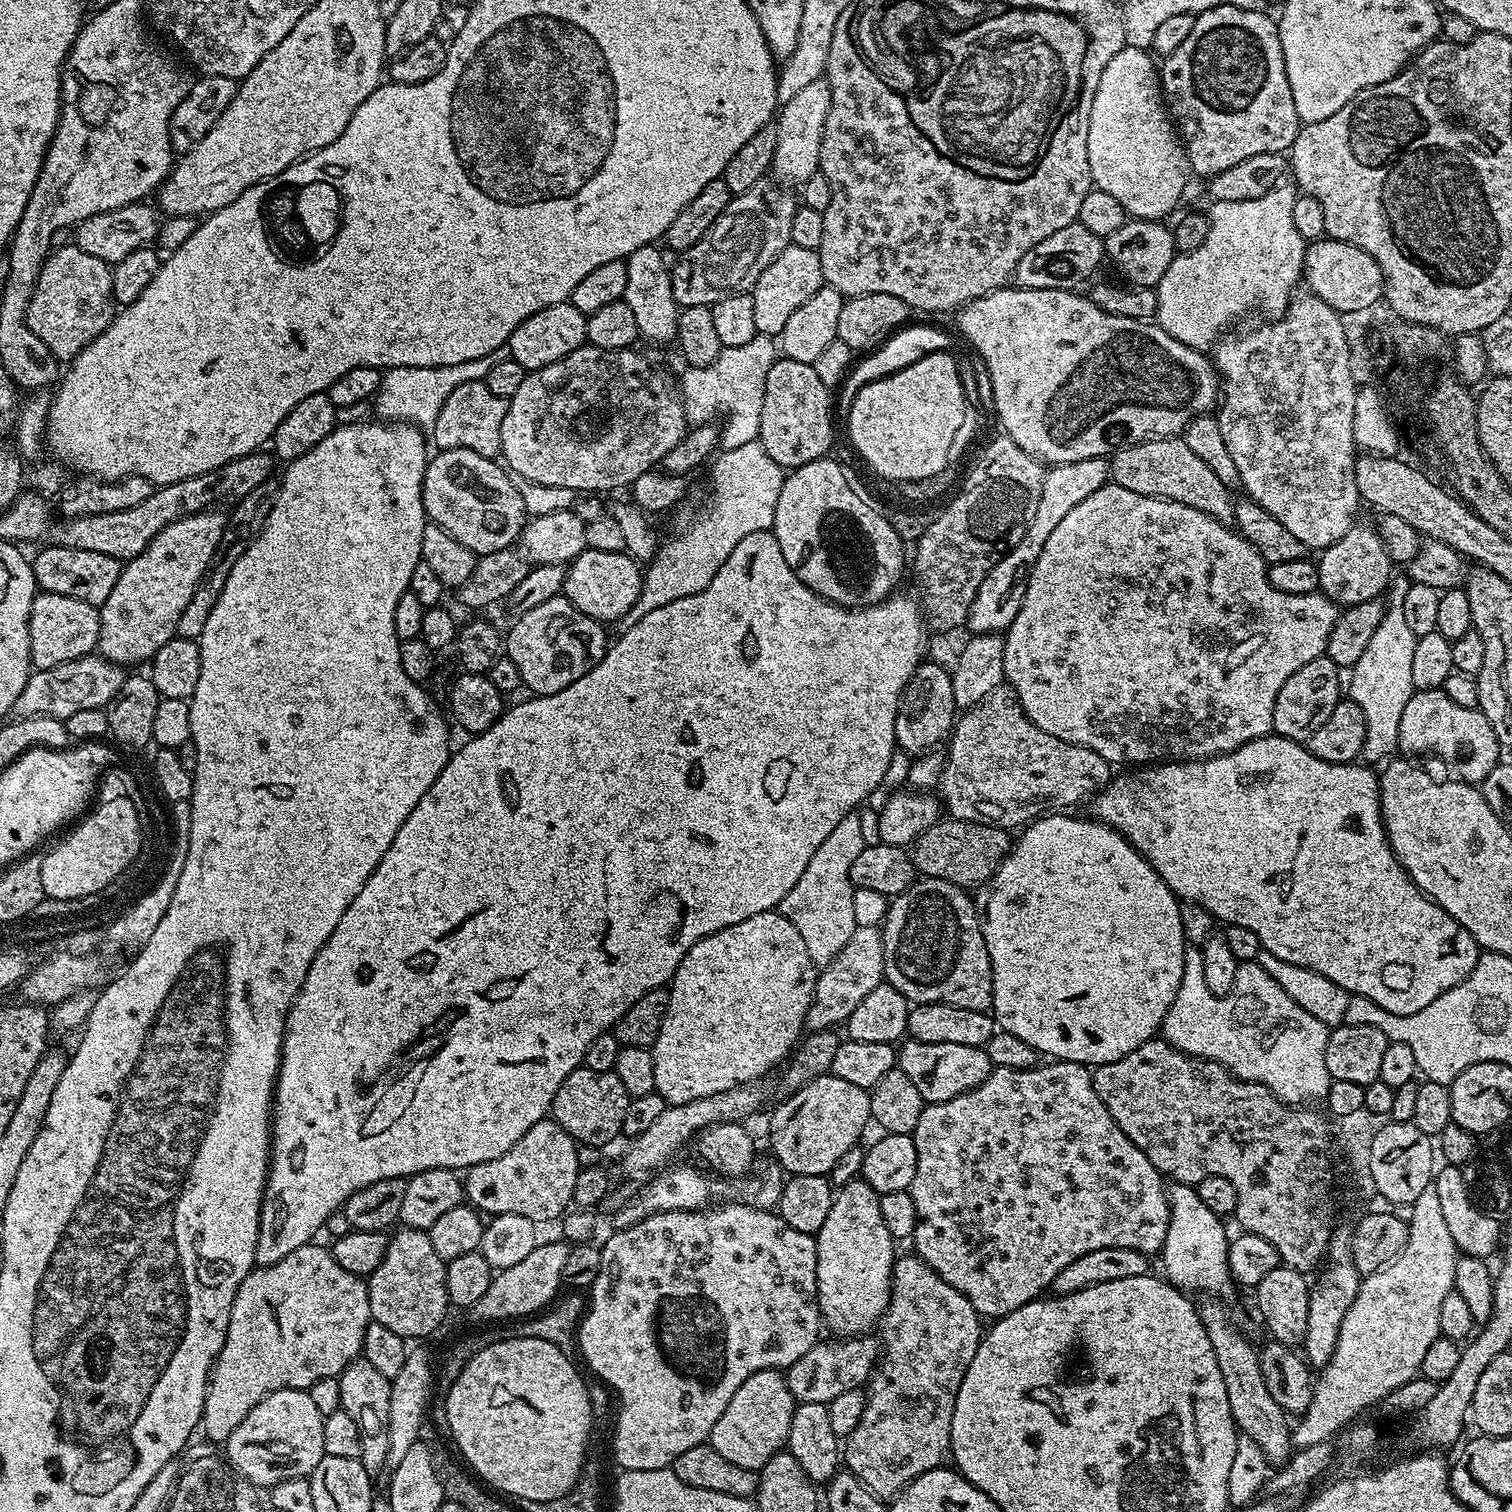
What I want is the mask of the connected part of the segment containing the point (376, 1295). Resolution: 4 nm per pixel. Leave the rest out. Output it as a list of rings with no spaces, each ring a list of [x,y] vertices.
[[[406,1227],[399,1231],[391,1233],[382,1262],[378,1262],[366,1280],[372,1318],[375,1323],[405,1338],[428,1336],[439,1330],[444,1315],[450,1311],[446,1290],[448,1265],[438,1258],[427,1231]]]

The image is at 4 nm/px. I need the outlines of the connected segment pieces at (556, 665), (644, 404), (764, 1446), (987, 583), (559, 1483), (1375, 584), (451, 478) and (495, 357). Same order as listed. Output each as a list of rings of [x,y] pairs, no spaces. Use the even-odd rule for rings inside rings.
[[[563,594],[526,610],[511,622],[512,629],[506,632],[506,654],[518,666],[521,685],[537,696],[558,694],[570,682],[578,682],[582,674],[602,662],[610,647],[605,625],[582,614]]]
[[[585,346],[566,354],[566,358],[558,358],[558,362],[550,362],[550,366],[542,366],[538,370],[525,375],[518,394],[508,401],[506,418],[502,418],[502,446],[500,456],[503,463],[522,474],[530,482],[542,483],[546,486],[570,487],[577,494],[605,494],[611,488],[627,489],[638,478],[638,474],[653,471],[661,463],[663,457],[670,453],[674,446],[682,443],[688,435],[690,425],[684,417],[684,401],[677,389],[643,356],[635,347],[622,350],[602,350]]]
[[[767,1368],[758,1370],[758,1374],[750,1374],[750,1378],[746,1378],[746,1382],[738,1386],[734,1398],[730,1398],[726,1410],[722,1410],[722,1418],[714,1422],[714,1430],[710,1437],[712,1448],[718,1450],[718,1454],[722,1454],[726,1462],[734,1462],[734,1466],[746,1466],[746,1470],[764,1468],[766,1462],[770,1462],[770,1458],[774,1458],[774,1454],[778,1454],[787,1445],[790,1422],[794,1418],[797,1403],[798,1401],[790,1394],[783,1371]]]
[[[1103,456],[1086,459],[1082,462],[1057,464],[1049,467],[1044,473],[1042,482],[1042,498],[1038,498],[1038,510],[1034,510],[1034,518],[1030,518],[1030,526],[1026,526],[1026,534],[1018,546],[1009,548],[997,559],[996,565],[982,578],[982,586],[978,586],[978,594],[974,594],[974,602],[970,606],[968,623],[969,633],[998,632],[1003,633],[1018,618],[1018,610],[1022,610],[1022,598],[1026,594],[1026,582],[1038,554],[1042,554],[1042,546],[1046,538],[1050,538],[1054,526],[1078,506],[1094,490],[1103,488],[1110,480],[1110,464]]]
[[[510,1338],[488,1344],[482,1350],[478,1350],[465,1362],[463,1368],[455,1373],[456,1381],[449,1386],[448,1397],[444,1400],[444,1420],[448,1423],[449,1430],[452,1431],[453,1442],[460,1447],[460,1452],[464,1455],[463,1463],[489,1489],[505,1497],[521,1500],[520,1502],[550,1502],[554,1498],[562,1498],[562,1494],[576,1487],[576,1480],[583,1472],[586,1463],[584,1451],[588,1448],[588,1435],[592,1432],[592,1396],[588,1393],[588,1388],[584,1385],[579,1370],[572,1365],[572,1358],[569,1353],[554,1346],[554,1342],[546,1342],[542,1338]]]
[[[1363,522],[1357,523],[1338,542],[1319,553],[1319,591],[1330,597],[1337,606],[1347,606],[1358,602],[1370,602],[1385,595],[1394,575],[1394,565],[1388,554],[1388,546],[1375,527],[1367,528]]]
[[[445,448],[437,451],[429,459],[424,471],[422,502],[425,517],[431,523],[442,526],[442,530],[449,532],[458,542],[462,542],[462,546],[466,546],[470,551],[476,553],[477,557],[513,547],[519,541],[520,533],[523,532],[526,523],[522,495],[518,494],[518,490],[507,478],[505,469],[496,463],[497,461],[493,457],[474,454],[474,450]]]
[[[506,343],[498,346],[498,350],[490,350],[486,358],[474,358],[474,362],[458,362],[458,366],[402,366],[389,368],[381,375],[380,385],[374,397],[376,412],[381,421],[397,424],[412,424],[421,430],[430,430],[438,418],[438,410],[442,410],[442,402],[458,390],[466,382],[483,380],[497,362],[511,360],[510,346]]]

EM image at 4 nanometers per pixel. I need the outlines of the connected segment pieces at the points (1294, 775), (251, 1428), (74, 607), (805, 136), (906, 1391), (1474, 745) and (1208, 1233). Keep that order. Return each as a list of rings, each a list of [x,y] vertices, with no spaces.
[[[1269,734],[1238,746],[1238,750],[1224,752],[1208,760],[1161,762],[1155,766],[1140,766],[1129,772],[1132,772],[1129,776],[1117,775],[1098,793],[1091,801],[1091,815],[1100,823],[1108,824],[1114,831],[1122,833],[1148,859],[1162,882],[1166,882],[1166,886],[1170,886],[1170,890],[1181,901],[1189,900],[1210,910],[1210,914],[1221,925],[1246,926],[1246,930],[1258,934],[1261,949],[1274,954],[1274,958],[1282,958],[1282,962],[1290,962],[1293,966],[1306,966],[1306,970],[1314,970],[1322,974],[1322,978],[1338,982],[1338,986],[1351,995],[1370,998],[1370,1002],[1382,1006],[1382,1010],[1403,1016],[1418,1014],[1418,1010],[1430,1006],[1434,998],[1458,986],[1458,982],[1465,980],[1470,970],[1474,970],[1482,949],[1477,946],[1470,930],[1450,918],[1442,906],[1420,892],[1404,867],[1397,862],[1388,844],[1384,819],[1380,813],[1380,777],[1371,767],[1360,762],[1326,762],[1299,740]]]
[[[283,1388],[258,1402],[242,1422],[238,1422],[238,1427],[234,1429],[234,1434],[226,1442],[228,1448],[227,1463],[231,1471],[235,1473],[241,1481],[248,1481],[260,1490],[270,1490],[278,1482],[286,1482],[294,1478],[311,1477],[314,1466],[322,1462],[324,1457],[324,1447],[322,1446],[322,1426],[324,1425],[324,1415],[318,1411],[310,1394],[302,1388]]]
[[[40,592],[34,598],[34,606],[30,610],[30,658],[33,669],[58,666],[62,662],[70,662],[74,658],[89,655],[100,642],[100,610],[97,605],[82,602],[78,598],[66,598],[62,594]]]
[[[827,79],[812,80],[779,109],[775,121],[778,130],[778,150],[774,150],[771,175],[781,186],[799,186],[820,171],[822,134],[826,126],[826,114],[830,114],[830,86]]]
[[[904,1254],[897,1255],[896,1264],[892,1268],[892,1293],[890,1294],[888,1311],[884,1313],[878,1325],[878,1333],[880,1332],[881,1336],[879,1336],[879,1339],[882,1341],[882,1355],[866,1385],[866,1399],[862,1410],[862,1418],[858,1422],[858,1426],[854,1426],[854,1430],[842,1444],[843,1467],[847,1471],[853,1472],[879,1500],[891,1501],[905,1486],[910,1482],[914,1482],[914,1478],[941,1467],[945,1463],[952,1442],[950,1426],[954,1418],[958,1386],[962,1386],[962,1378],[966,1378],[966,1370],[970,1366],[970,1362],[974,1362],[974,1354],[980,1345],[980,1337],[982,1335],[980,1323],[982,1323],[982,1317],[980,1313],[974,1310],[974,1306],[970,1306],[968,1299],[962,1294],[958,1294],[958,1290],[954,1290],[954,1286],[950,1286],[950,1282],[942,1282],[940,1275],[921,1256],[915,1254],[909,1254],[909,1256],[904,1256]]]
[[[1443,688],[1413,691],[1398,725],[1398,742],[1399,751],[1404,754],[1433,752],[1441,756],[1466,784],[1479,785],[1502,760],[1500,743],[1494,738],[1494,730],[1490,730],[1490,722],[1486,722],[1486,714],[1482,714],[1479,708],[1457,706],[1446,698]]]
[[[1173,1183],[1167,1194],[1170,1226],[1166,1230],[1166,1242],[1162,1249],[1163,1275],[1169,1284],[1185,1294],[1192,1294],[1195,1288],[1205,1288],[1213,1297],[1224,1298],[1234,1288],[1228,1265],[1230,1232],[1224,1229],[1225,1221],[1202,1203],[1202,1198],[1198,1198],[1191,1184]]]

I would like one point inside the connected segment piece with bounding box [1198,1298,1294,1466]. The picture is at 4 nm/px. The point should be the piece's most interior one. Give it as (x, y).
(1256, 1415)

